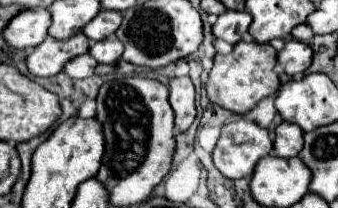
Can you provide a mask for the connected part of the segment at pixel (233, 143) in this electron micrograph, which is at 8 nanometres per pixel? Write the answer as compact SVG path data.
M238 119L222 127L212 157L224 177L240 179L252 175L256 163L270 151L272 141L268 129L262 129L248 119Z

